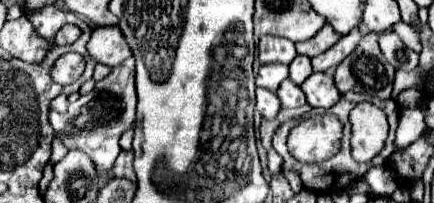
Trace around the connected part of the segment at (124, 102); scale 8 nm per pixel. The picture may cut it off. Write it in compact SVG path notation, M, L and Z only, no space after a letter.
M127 58L123 64L115 66L111 74L95 84L95 88L81 96L77 102L69 104L67 114L55 110L49 112L49 122L57 136L65 142L67 148L81 148L89 152L89 158L97 164L97 172L111 172L115 158L119 156L119 138L135 122L135 58Z

